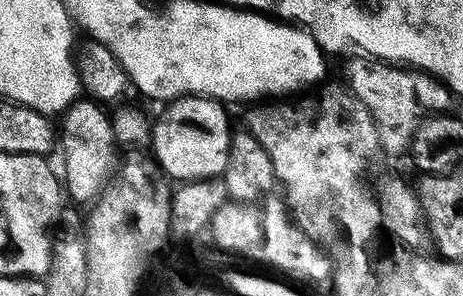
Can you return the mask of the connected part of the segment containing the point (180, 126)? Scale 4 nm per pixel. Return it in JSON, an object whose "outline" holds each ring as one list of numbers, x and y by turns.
{"outline":[[190,94,187,98,172,99,161,110,164,111,152,122,150,143,151,157,160,165,160,169,169,179,180,184,221,177,233,135,233,131,228,130,225,103,217,102,214,98,203,98,201,94]]}

